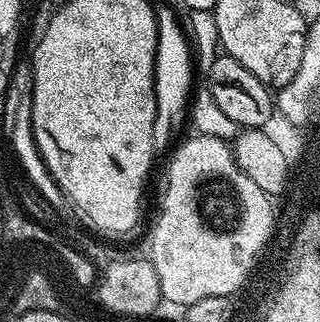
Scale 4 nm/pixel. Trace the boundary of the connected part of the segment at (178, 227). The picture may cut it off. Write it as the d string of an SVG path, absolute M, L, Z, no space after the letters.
M202 134L192 137L174 152L169 162L169 179L165 182L161 211L149 234L147 253L158 274L162 299L177 299L186 306L207 296L230 297L237 294L234 286L242 281L249 264L254 263L253 255L265 243L266 234L273 226L275 209L274 199L239 166L234 147L226 139Z

